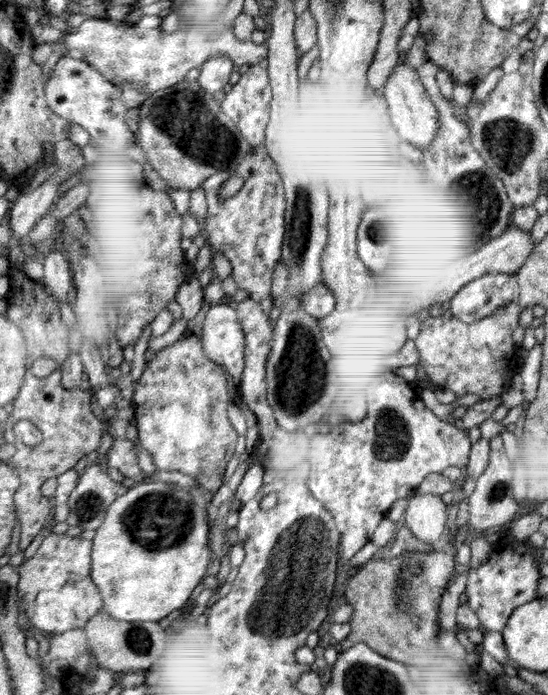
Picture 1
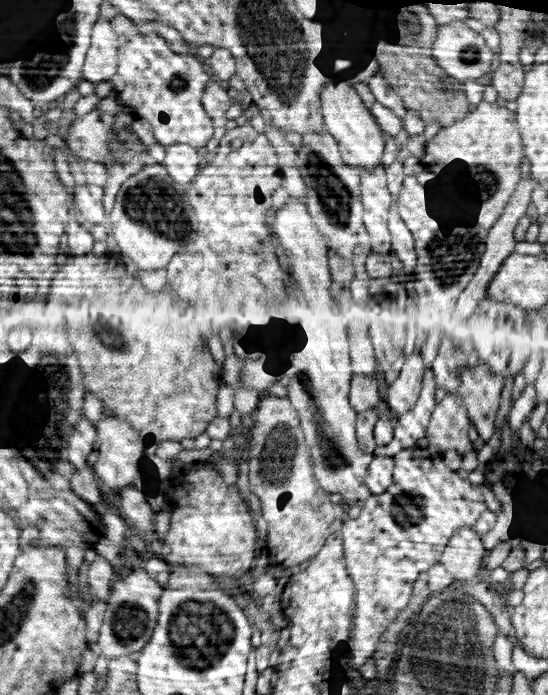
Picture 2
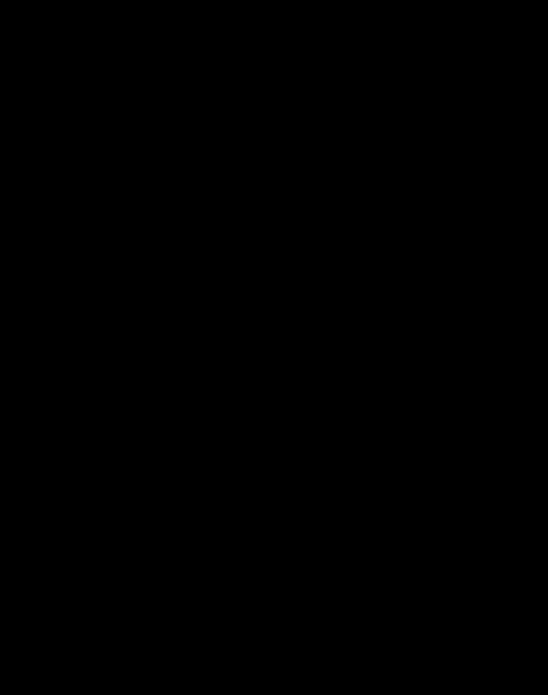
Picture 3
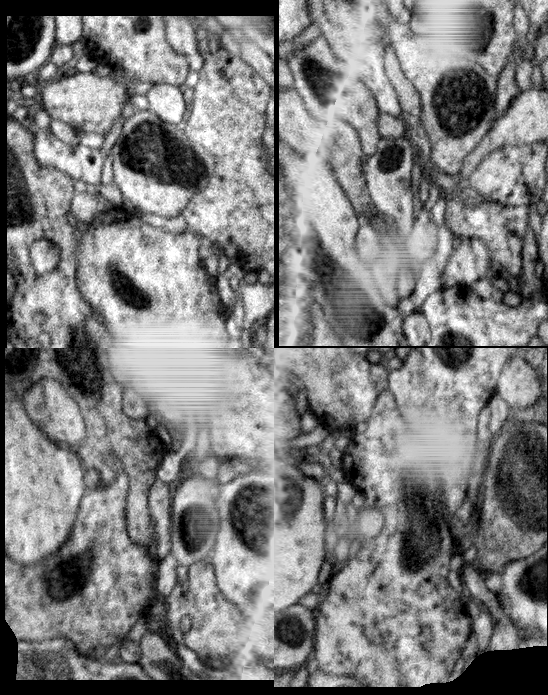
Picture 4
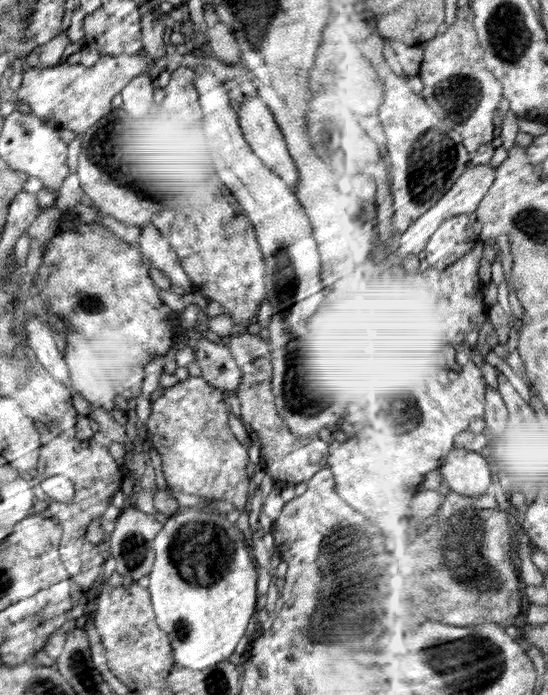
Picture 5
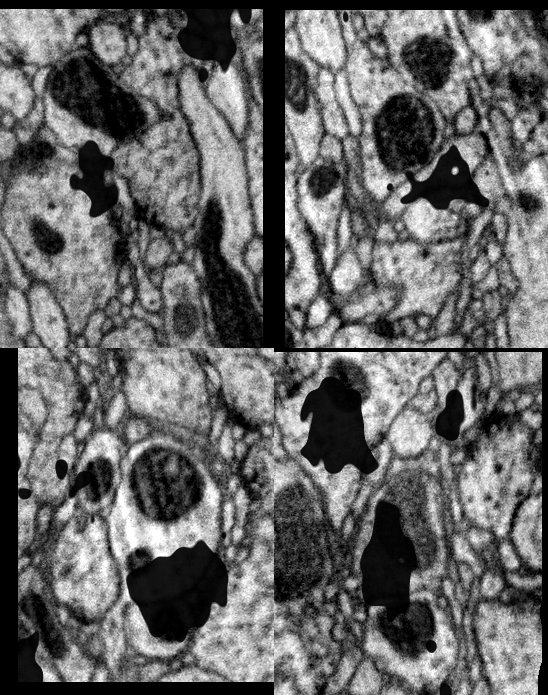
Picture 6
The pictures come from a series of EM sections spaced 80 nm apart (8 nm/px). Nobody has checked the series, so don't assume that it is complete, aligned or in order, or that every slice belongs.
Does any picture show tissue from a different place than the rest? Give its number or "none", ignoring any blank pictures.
none

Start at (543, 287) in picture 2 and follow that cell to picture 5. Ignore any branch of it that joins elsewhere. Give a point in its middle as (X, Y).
(465, 197)

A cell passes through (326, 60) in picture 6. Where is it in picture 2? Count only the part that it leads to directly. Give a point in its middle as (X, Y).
(360, 139)

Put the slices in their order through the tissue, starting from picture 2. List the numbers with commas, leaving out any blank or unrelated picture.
2, 4, 6, 5, 1

